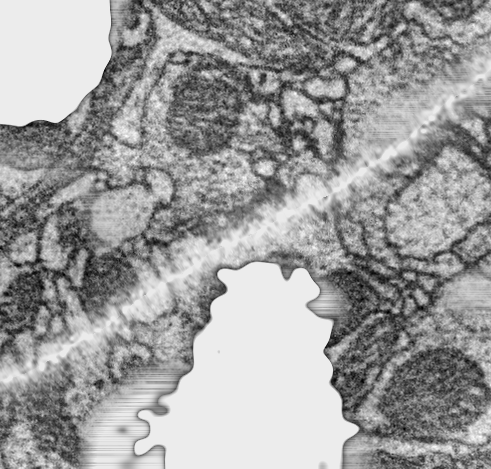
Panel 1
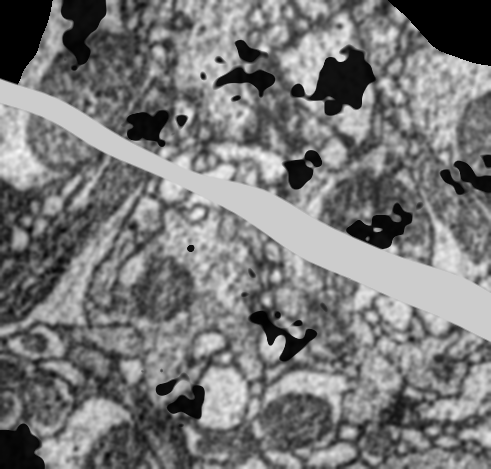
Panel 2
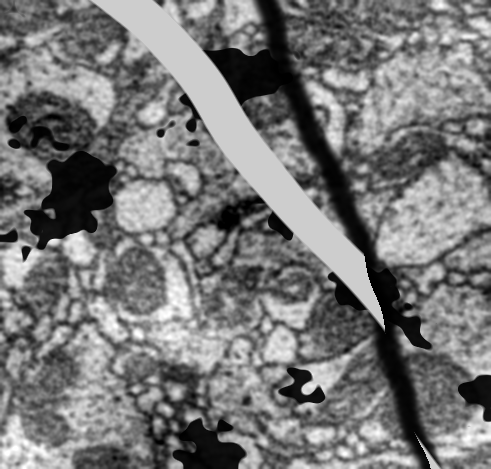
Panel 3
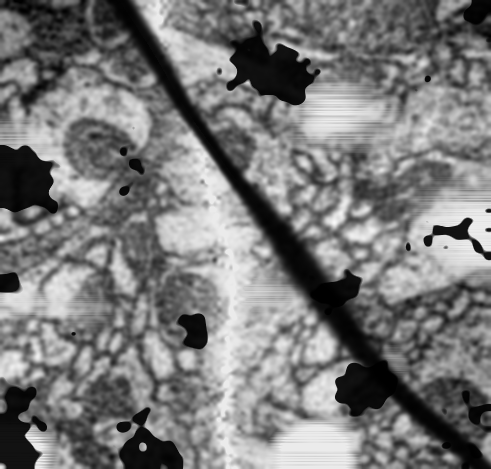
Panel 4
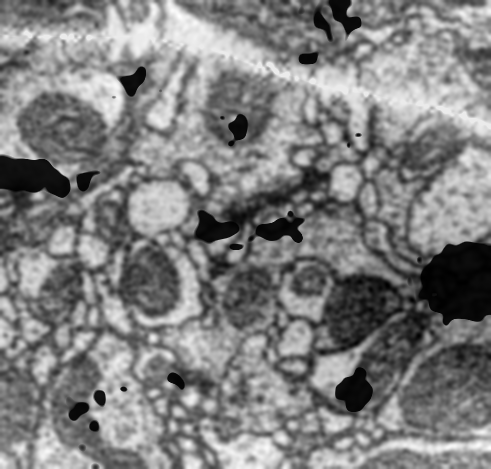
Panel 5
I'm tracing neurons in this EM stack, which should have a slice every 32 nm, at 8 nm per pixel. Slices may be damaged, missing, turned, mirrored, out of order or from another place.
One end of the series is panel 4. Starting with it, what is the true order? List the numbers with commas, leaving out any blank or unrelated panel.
4, 2, 3, 5, 1

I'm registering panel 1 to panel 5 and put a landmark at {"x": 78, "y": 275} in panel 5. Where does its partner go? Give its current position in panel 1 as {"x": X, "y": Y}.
{"x": 41, "y": 280}

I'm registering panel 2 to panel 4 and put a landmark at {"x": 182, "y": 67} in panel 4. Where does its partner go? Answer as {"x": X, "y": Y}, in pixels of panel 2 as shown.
{"x": 65, "y": 318}

